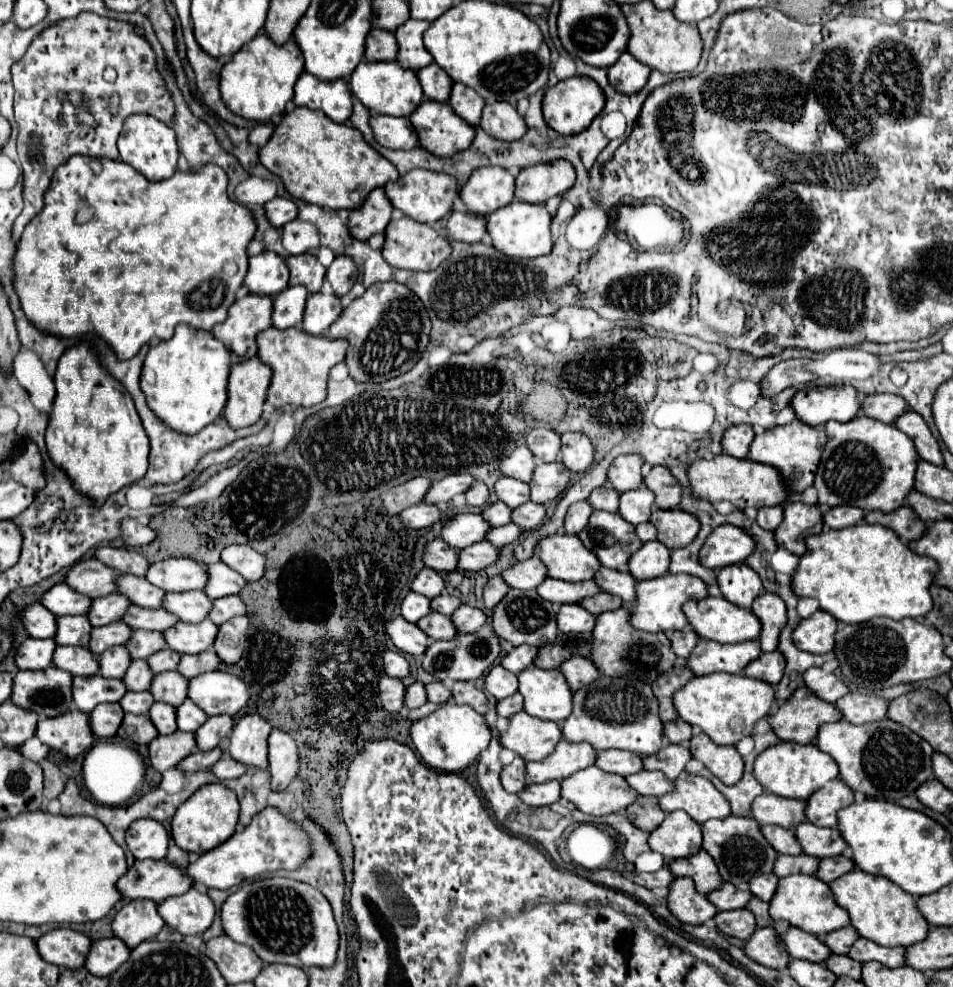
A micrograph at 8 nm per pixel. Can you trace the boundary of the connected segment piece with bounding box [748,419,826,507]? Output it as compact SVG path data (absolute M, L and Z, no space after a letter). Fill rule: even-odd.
M798 419L792 423L786 423L782 427L772 427L766 429L764 433L756 435L754 441L750 443L750 459L756 463L764 463L764 465L772 465L774 469L778 469L786 489L790 491L788 499L780 503L780 507L786 507L794 501L800 499L802 491L808 489L814 483L814 473L818 469L820 463L820 455L824 451L824 443L826 443L826 435L822 429L810 427L806 423L800 423Z

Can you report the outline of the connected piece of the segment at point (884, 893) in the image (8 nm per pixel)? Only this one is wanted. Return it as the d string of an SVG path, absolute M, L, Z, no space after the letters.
M850 871L830 883L830 889L836 905L848 911L850 925L868 941L882 947L908 947L928 935L928 923L920 919L916 899L912 899L912 895L904 895L904 891L894 883L888 883L888 879L872 879L872 875L864 875L864 871Z

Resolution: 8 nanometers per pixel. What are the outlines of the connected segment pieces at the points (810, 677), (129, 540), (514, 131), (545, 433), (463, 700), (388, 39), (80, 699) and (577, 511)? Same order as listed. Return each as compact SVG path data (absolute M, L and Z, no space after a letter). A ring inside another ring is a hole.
M812 667L802 675L804 685L822 701L834 703L842 695L848 693L848 687L832 673L824 673L820 667Z
M122 519L120 537L126 547L142 547L152 543L156 533L148 525L140 525L136 519Z
M496 101L484 107L480 127L500 141L516 141L526 133L526 121L514 105Z
M536 427L528 433L526 447L540 461L556 461L560 455L560 435L550 427Z
M458 681L450 687L452 691L452 701L458 703L458 705L470 705L476 713L484 715L488 711L488 701L486 701L486 695L484 691L476 689L474 683L470 681Z
M372 29L366 39L366 59L368 61L394 61L398 53L398 43L394 33L384 29Z
M102 675L92 677L74 677L72 697L74 705L82 713L90 713L98 703L116 703L126 693L120 679L104 679Z
M586 501L572 503L570 509L568 509L568 513L566 513L564 531L566 531L566 533L580 533L580 531L586 527L586 523L588 523L592 511L594 511L592 505L586 503Z

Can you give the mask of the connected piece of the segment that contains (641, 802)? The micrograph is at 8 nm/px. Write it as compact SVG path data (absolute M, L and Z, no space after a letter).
M638 795L636 801L624 809L624 815L646 833L652 833L666 817L664 811L658 807L656 797L644 797L644 795Z

